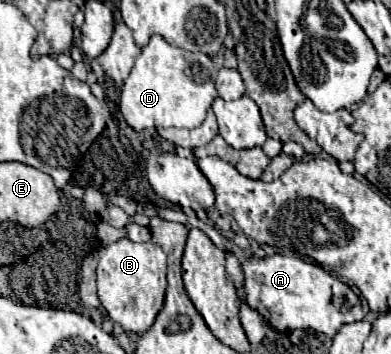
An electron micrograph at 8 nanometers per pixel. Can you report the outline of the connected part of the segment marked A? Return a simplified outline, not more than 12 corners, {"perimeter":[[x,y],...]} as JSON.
{"perimeter":[[241,261],[245,301],[279,333],[327,337],[363,319],[317,263]]}

